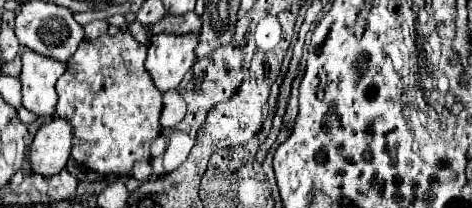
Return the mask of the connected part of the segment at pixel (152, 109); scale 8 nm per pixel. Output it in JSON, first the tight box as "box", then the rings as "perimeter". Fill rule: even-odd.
{"box":[57,31,163,177],"perimeter":[[[119,31],[117,35],[101,35],[95,41],[85,39],[75,51],[75,55],[69,59],[67,71],[57,83],[57,115],[71,121],[75,129],[75,143],[71,155],[79,165],[89,167],[99,175],[127,177],[131,175],[137,161],[151,161],[149,145],[161,133],[159,117],[163,111],[163,95],[143,67],[145,55],[147,47],[137,43],[129,31]]]}

